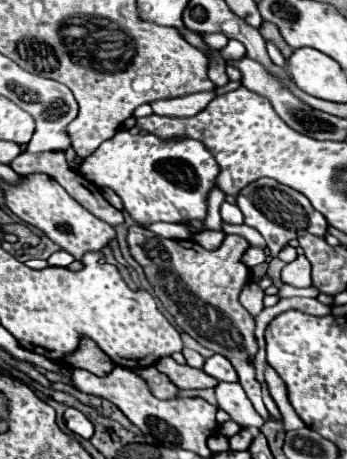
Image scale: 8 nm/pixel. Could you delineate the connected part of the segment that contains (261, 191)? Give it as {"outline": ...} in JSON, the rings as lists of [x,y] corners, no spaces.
{"outline":[[[260,178],[256,182],[250,182],[236,198],[238,208],[244,214],[244,222],[252,228],[256,228],[262,238],[266,240],[266,246],[270,248],[272,256],[278,256],[278,252],[290,242],[304,234],[314,234],[324,238],[328,232],[328,222],[318,214],[306,196],[298,194],[296,190],[290,190],[288,186],[282,186],[270,178]]]}

